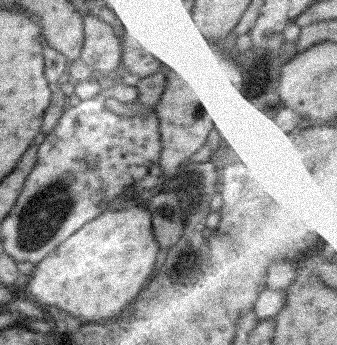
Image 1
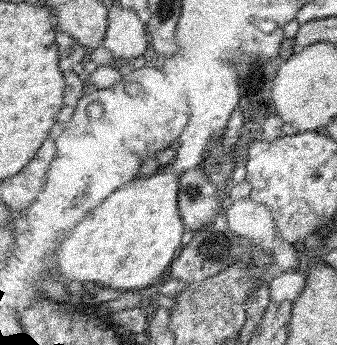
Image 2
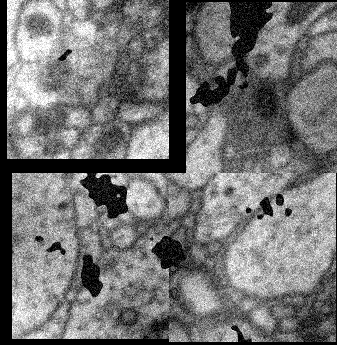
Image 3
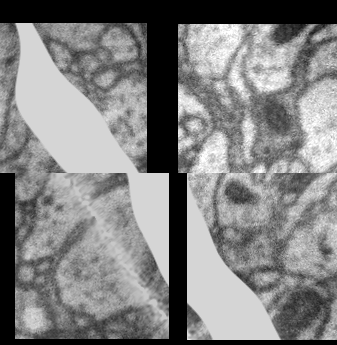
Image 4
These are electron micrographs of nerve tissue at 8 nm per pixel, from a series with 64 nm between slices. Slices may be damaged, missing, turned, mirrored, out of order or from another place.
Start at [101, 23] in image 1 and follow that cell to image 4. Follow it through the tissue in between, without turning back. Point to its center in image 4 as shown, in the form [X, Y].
[124, 46]

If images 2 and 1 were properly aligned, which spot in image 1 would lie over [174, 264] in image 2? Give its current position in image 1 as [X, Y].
[143, 296]

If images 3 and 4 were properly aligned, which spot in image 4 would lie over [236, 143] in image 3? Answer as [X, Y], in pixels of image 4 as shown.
[244, 147]

